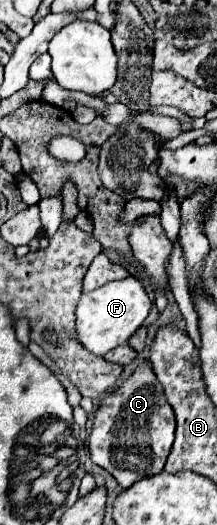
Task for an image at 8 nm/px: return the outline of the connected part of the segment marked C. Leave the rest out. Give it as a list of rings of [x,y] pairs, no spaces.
[[[142,362],[112,394],[100,400],[88,438],[90,460],[108,470],[122,488],[160,474],[174,442],[174,410],[164,398],[162,386],[150,362]]]

